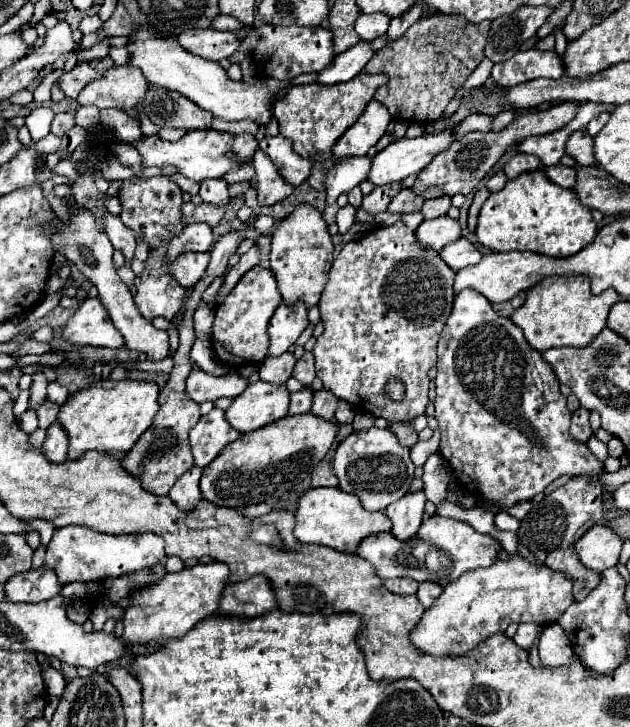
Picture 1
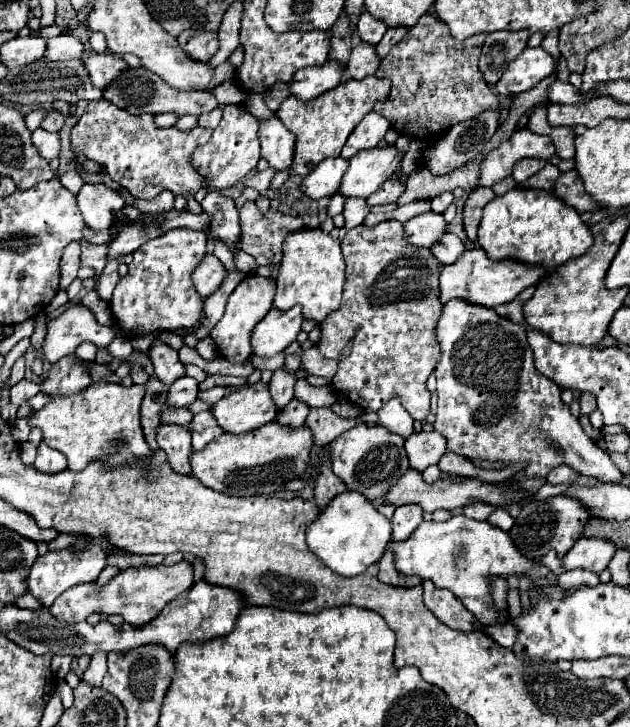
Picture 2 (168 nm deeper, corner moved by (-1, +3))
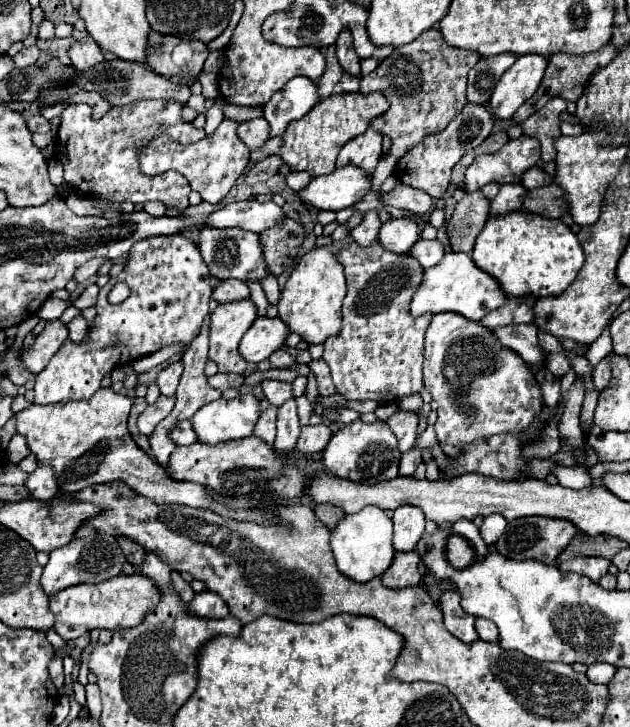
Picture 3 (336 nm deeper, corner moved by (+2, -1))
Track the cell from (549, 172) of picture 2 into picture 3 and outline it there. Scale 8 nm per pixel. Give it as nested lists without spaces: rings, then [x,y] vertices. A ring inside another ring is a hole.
[[[520,182],[502,186],[498,196],[490,204],[490,214],[496,216],[496,214],[506,214],[506,212],[512,212],[512,210],[520,210],[526,194],[528,194],[528,190]]]

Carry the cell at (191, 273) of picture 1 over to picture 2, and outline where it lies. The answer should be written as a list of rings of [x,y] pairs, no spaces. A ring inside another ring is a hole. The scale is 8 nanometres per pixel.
[[[207,254],[205,260],[199,264],[199,268],[193,272],[195,288],[203,298],[207,298],[215,290],[219,290],[219,286],[223,284],[225,278],[227,278],[225,266],[213,254]]]

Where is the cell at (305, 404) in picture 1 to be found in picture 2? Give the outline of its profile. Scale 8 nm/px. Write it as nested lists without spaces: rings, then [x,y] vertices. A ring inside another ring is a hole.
[[[293,398],[279,414],[277,414],[277,422],[281,426],[287,426],[287,428],[299,428],[305,424],[305,418],[309,414],[309,406],[297,398]]]

